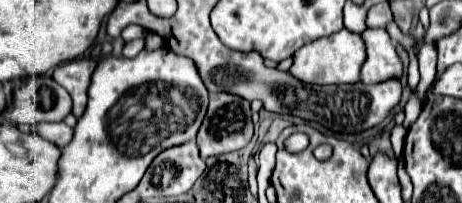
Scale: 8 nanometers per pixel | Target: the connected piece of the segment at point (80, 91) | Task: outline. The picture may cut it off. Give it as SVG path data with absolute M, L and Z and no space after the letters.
M74 59L56 67L52 73L54 81L60 83L72 95L72 101L74 101L72 113L76 117L80 117L86 111L88 87L90 87L94 67L96 67L94 59Z

